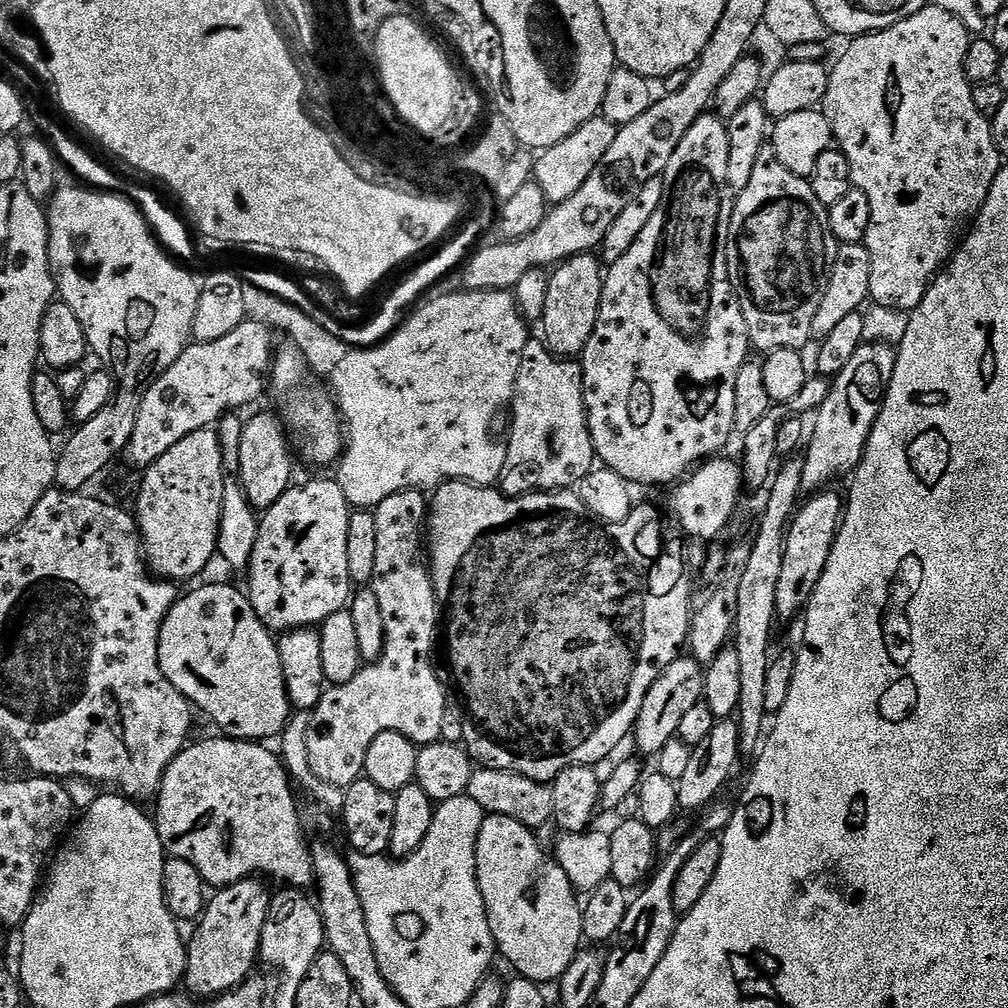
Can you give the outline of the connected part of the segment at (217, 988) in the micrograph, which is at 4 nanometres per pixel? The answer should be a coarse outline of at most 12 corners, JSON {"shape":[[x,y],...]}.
{"shape":[[215,893],[187,941],[183,987],[215,998],[253,975],[273,893]]}

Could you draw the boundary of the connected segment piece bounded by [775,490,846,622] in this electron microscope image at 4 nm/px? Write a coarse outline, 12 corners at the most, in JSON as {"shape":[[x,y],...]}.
{"shape":[[821,490],[788,525],[776,619],[807,609],[846,507]]}

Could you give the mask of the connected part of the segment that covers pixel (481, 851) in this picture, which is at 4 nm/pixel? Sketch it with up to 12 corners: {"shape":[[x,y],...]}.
{"shape":[[485,815],[476,877],[497,953],[559,981],[584,910],[533,829]]}

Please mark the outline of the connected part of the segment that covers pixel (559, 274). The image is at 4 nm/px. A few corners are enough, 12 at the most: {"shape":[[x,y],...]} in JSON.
{"shape":[[596,254],[551,269],[543,339],[579,357],[598,322],[605,265]]}

